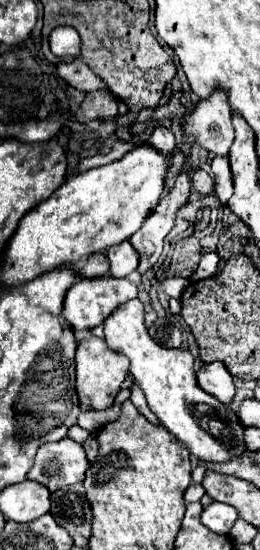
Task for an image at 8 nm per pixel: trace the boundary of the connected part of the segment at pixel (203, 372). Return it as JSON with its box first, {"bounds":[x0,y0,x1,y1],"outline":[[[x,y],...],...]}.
{"bounds":[197,362,235,404],"outline":[[[221,362],[203,364],[197,370],[197,382],[207,394],[215,396],[223,404],[231,404],[231,398],[235,394],[235,384],[233,384],[233,376],[225,368],[225,364],[221,364]]]}

